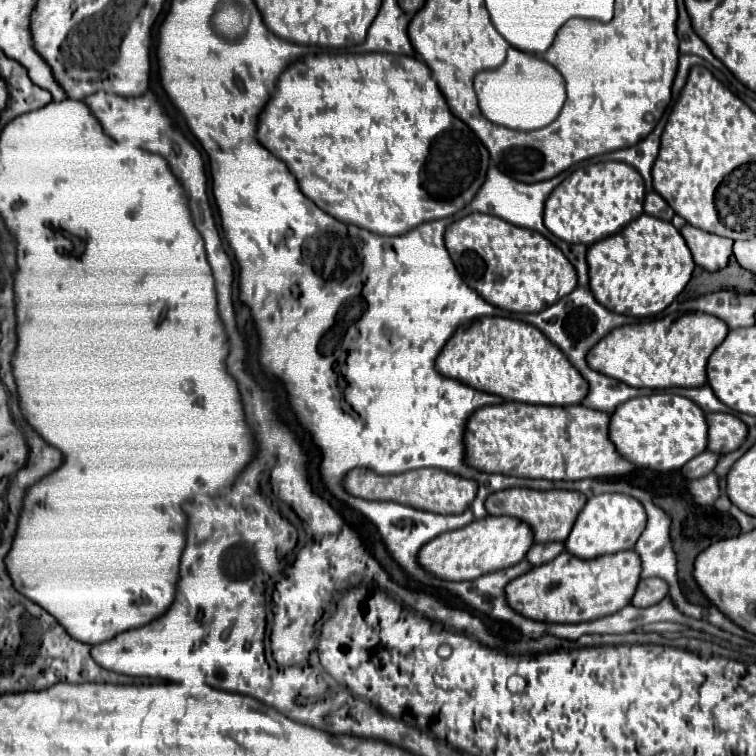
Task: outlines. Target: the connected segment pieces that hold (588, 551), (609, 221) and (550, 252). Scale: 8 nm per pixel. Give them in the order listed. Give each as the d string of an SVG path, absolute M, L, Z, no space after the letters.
M598 494L592 496L582 512L578 514L578 520L566 538L566 550L572 552L578 558L596 558L604 554L614 554L620 550L630 550L634 548L636 540L646 528L646 510L644 506L628 496L628 494Z
M596 162L576 168L546 200L544 224L560 240L570 244L594 244L620 232L628 222L636 220L644 210L644 180L624 162Z
M468 214L446 228L446 248L464 282L508 312L540 312L576 288L576 270L548 238L490 214Z

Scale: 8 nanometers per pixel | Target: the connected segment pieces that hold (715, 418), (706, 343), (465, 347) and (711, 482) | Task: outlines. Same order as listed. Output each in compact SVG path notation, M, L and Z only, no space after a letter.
M706 414L708 420L708 450L724 456L742 446L748 426L734 414Z
M672 313L612 330L588 352L588 366L636 388L698 388L706 384L706 362L710 354L726 336L726 322L712 314Z
M482 316L474 320L470 326L460 328L446 342L440 356L436 358L436 370L472 388L478 388L482 392L490 392L490 394L502 396L504 400L514 400L514 402L568 406L568 404L580 404L588 394L588 382L582 378L582 374L568 362L568 358L560 352L560 348L556 348L538 328L522 320L500 318L500 316Z
M712 472L700 480L692 480L688 484L688 490L692 492L694 500L700 506L712 506L716 502L716 498L720 496L720 486L718 486L718 476Z

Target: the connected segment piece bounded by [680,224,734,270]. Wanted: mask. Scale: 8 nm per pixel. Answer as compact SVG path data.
M686 224L680 232L694 256L694 262L700 264L702 268L720 270L728 264L728 258L732 254L732 244L734 244L732 240L704 232L690 224Z

